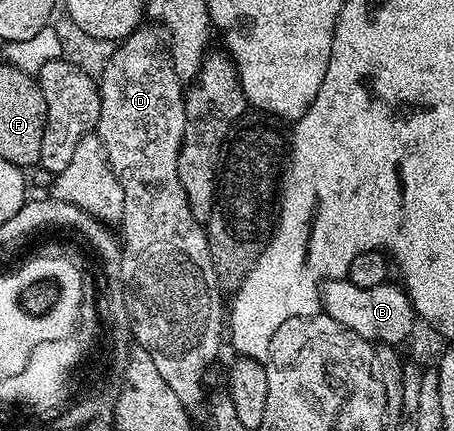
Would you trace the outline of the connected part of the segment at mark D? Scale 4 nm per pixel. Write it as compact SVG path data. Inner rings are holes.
M142 24L114 49L117 50L110 55L101 77L99 73L101 114L95 132L113 173L123 187L123 219L119 222L123 234L119 284L129 312L132 340L151 355L159 375L163 375L163 380L169 384L171 391L175 391L178 399L187 407L193 407L204 399L205 389L201 380L221 353L227 305L221 302L223 289L217 279L213 257L209 254L206 226L194 219L183 183L179 183L177 156L185 134L183 82L173 66L166 34L156 24Z

